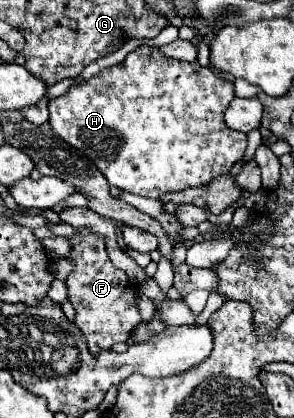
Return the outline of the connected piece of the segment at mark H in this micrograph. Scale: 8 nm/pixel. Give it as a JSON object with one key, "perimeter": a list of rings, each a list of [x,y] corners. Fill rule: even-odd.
{"perimeter":[[[139,46],[121,64],[103,68],[97,76],[73,86],[67,94],[49,100],[49,124],[67,144],[97,164],[111,186],[157,200],[167,192],[203,186],[227,174],[243,158],[247,134],[231,130],[223,120],[233,98],[233,84],[199,66],[199,62],[167,58],[157,46]]]}

